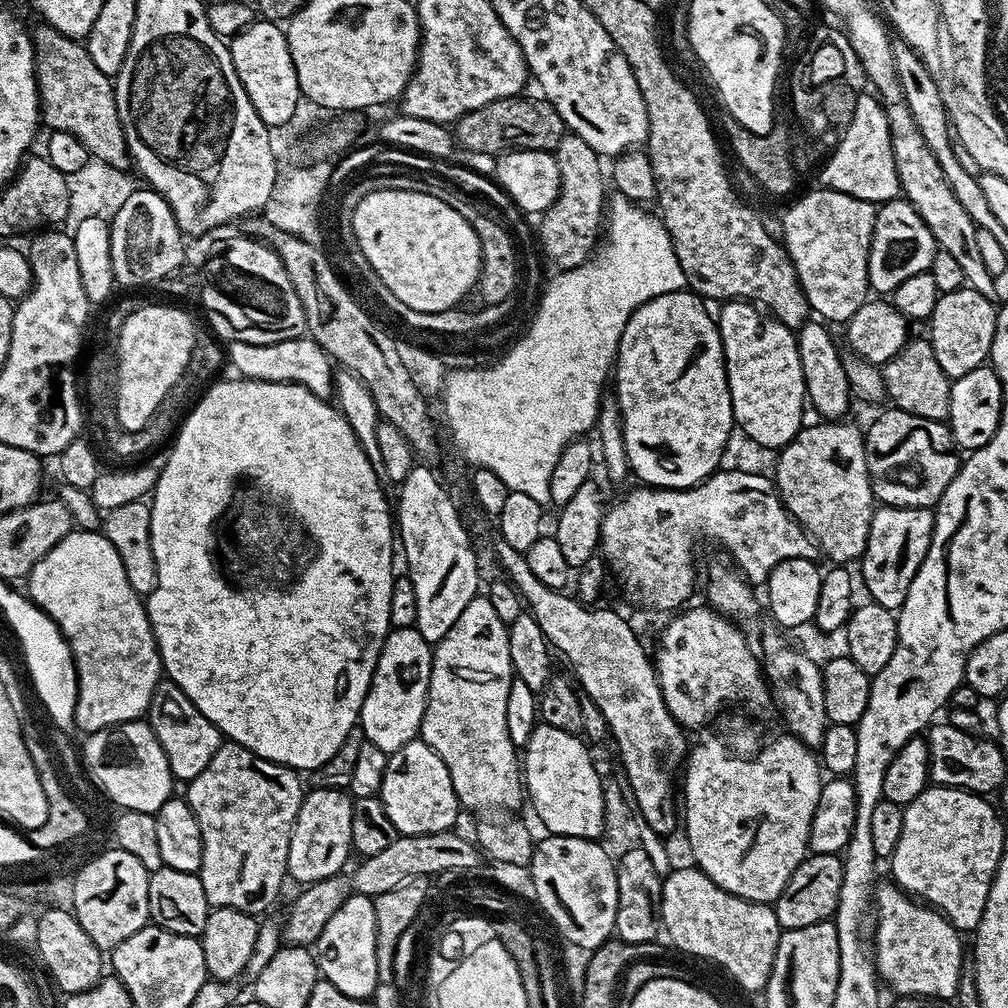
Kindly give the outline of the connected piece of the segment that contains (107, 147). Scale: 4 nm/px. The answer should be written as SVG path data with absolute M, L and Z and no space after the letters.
M43 22L37 24L36 29L31 29L30 35L32 48L36 51L36 85L40 91L41 121L49 124L52 132L74 134L74 138L78 138L78 142L82 142L82 146L86 146L95 159L115 168L127 169L130 164L128 143L122 130L122 118L118 118L113 77L102 74L102 70L94 66L94 58L90 58L87 47L77 37L62 34Z

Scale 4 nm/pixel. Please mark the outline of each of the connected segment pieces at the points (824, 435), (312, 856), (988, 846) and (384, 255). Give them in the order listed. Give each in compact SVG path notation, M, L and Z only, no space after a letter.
M818 422L801 427L796 436L779 449L776 460L776 476L774 483L776 492L784 504L784 509L801 524L805 532L812 537L817 549L832 559L836 566L844 566L853 560L859 561L866 550L866 542L870 534L870 522L874 511L872 483L868 477L866 466L866 450L864 449L864 432L856 424L847 422Z
M312 788L300 803L298 818L290 834L288 851L288 876L297 880L297 885L307 886L322 878L330 878L341 871L352 852L350 814L353 797L344 790Z
M929 786L918 798L914 798L904 808L902 838L890 858L891 879L899 887L923 903L944 913L961 933L971 933L980 924L986 910L986 898L990 898L990 886L998 870L998 862L1006 851L1004 844L1004 824L1001 813L987 804L983 795L965 792L962 788L942 788Z
M401 188L366 194L366 198L362 198L354 210L353 228L358 246L377 271L378 278L410 310L438 312L455 309L461 303L459 300L476 288L476 280L480 276L478 234L474 234L470 222L466 222L466 218L462 218L454 206L442 202L442 198Z

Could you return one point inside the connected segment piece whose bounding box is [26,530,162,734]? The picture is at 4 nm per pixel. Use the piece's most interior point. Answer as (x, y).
(81, 585)

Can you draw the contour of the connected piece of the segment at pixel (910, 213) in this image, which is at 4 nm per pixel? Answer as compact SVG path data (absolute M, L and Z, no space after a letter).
M903 198L888 200L885 204L879 205L876 210L876 221L872 231L872 241L868 251L868 287L876 294L891 294L906 278L914 274L922 274L932 267L932 259L938 251L934 234L930 232L926 222L918 214L912 203Z

